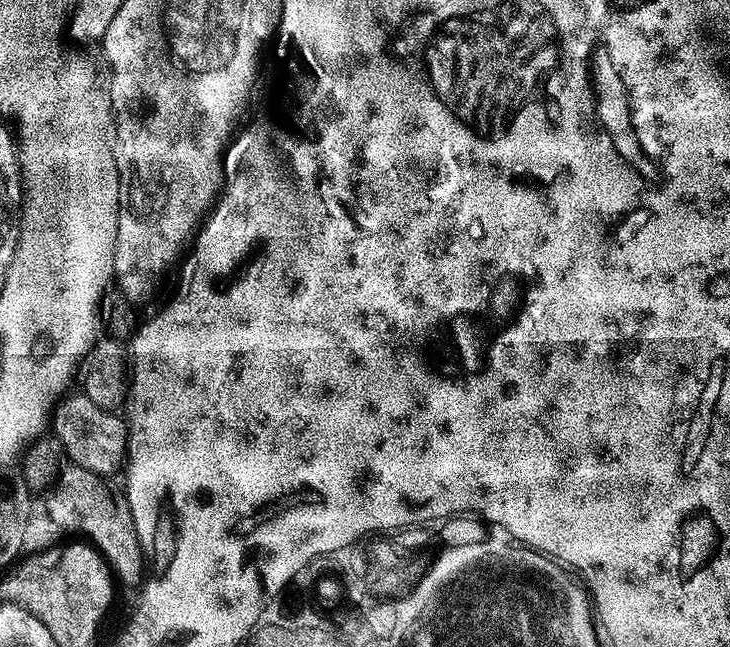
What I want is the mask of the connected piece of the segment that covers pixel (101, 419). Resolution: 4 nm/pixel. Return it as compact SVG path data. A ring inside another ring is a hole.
M83 394L71 396L63 399L54 413L56 436L65 454L72 459L75 467L90 470L90 474L105 478L113 478L119 472L121 475L128 458L128 425L125 417L94 406L94 402Z

